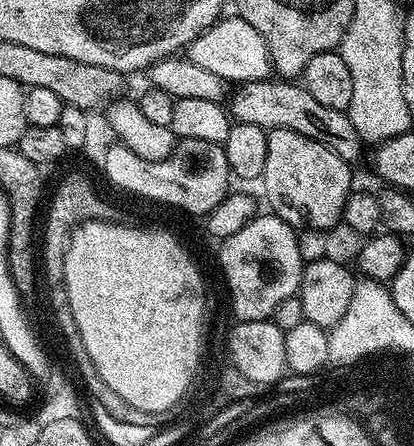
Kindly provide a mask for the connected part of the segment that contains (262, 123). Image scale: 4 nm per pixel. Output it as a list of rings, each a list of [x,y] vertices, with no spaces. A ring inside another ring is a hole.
[[[269,76],[257,82],[239,83],[227,95],[226,111],[233,123],[254,124],[267,131],[286,128],[290,132],[310,136],[310,140],[326,144],[330,152],[338,152],[338,156],[342,156],[346,163],[356,164],[360,158],[362,139],[347,113],[343,110],[325,108],[318,100],[314,100],[314,96],[310,96],[310,92],[306,92],[302,84],[295,81]]]

